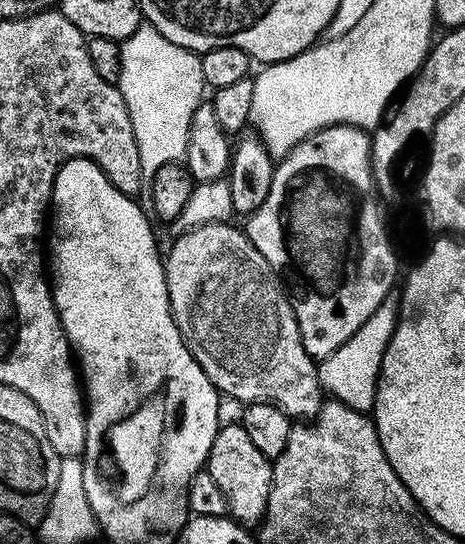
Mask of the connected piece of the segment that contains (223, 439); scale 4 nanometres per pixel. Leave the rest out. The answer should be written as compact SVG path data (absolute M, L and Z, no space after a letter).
M242 424L219 425L216 440L212 440L212 448L206 457L204 469L210 473L212 480L216 480L220 492L224 492L230 509L229 517L247 528L257 527L268 508L274 464L264 452L260 452L256 445L252 444L252 439Z

